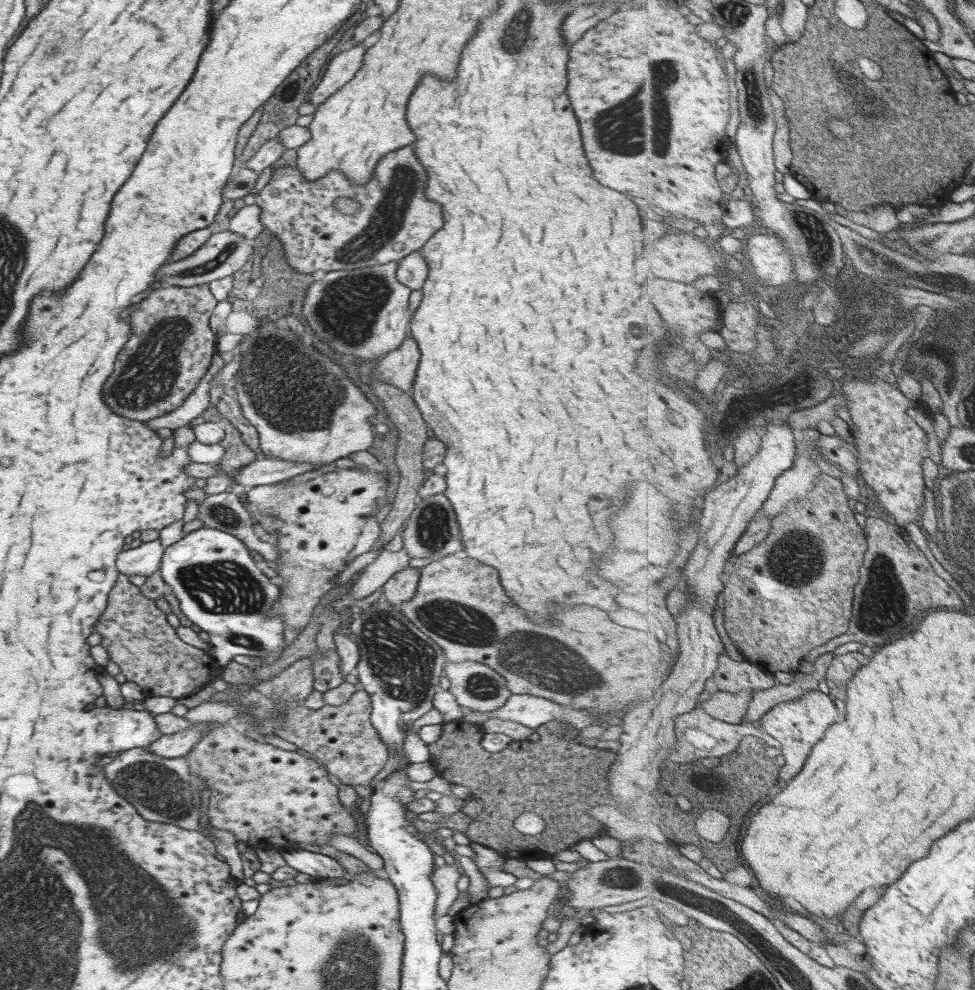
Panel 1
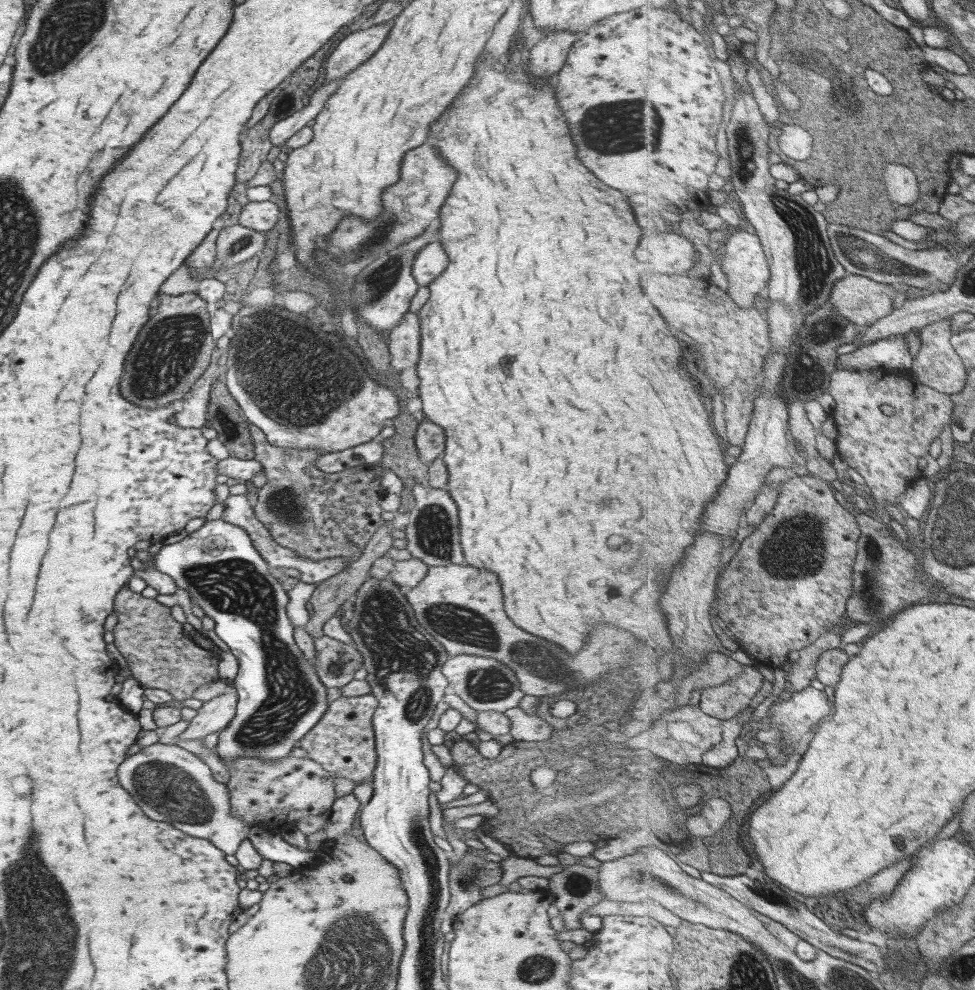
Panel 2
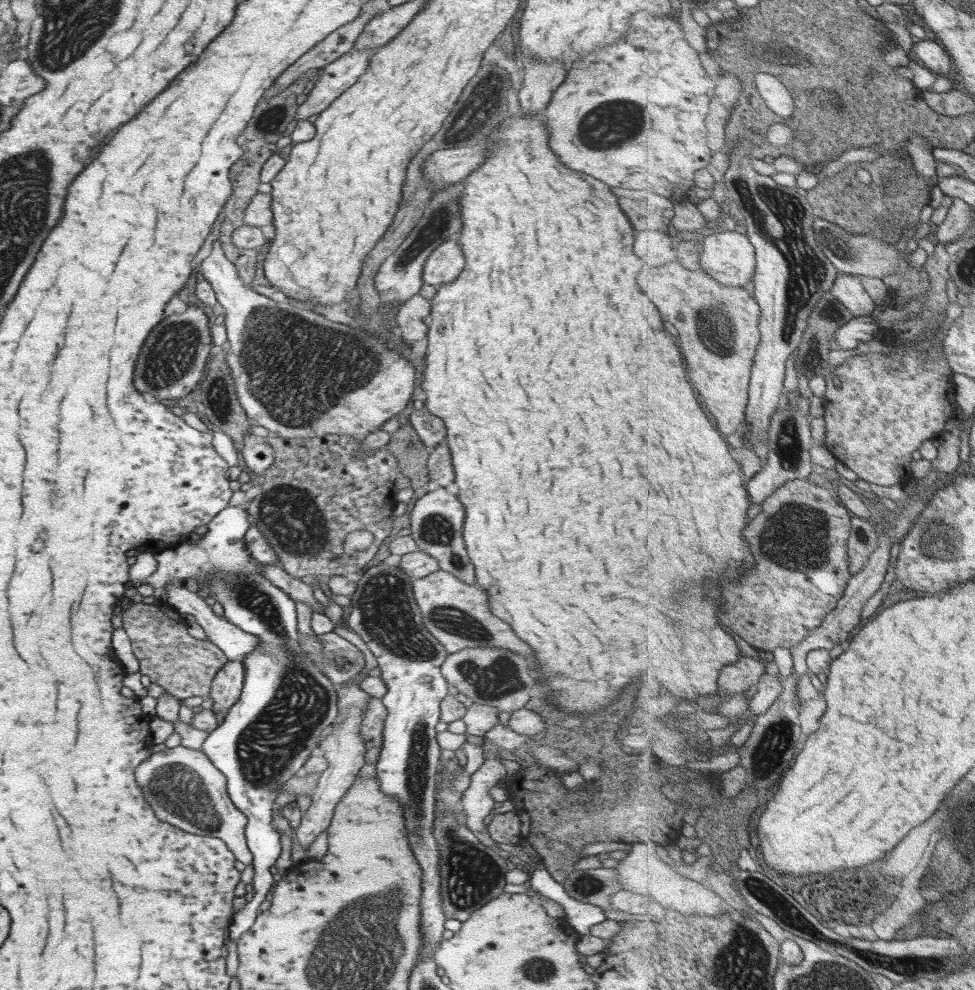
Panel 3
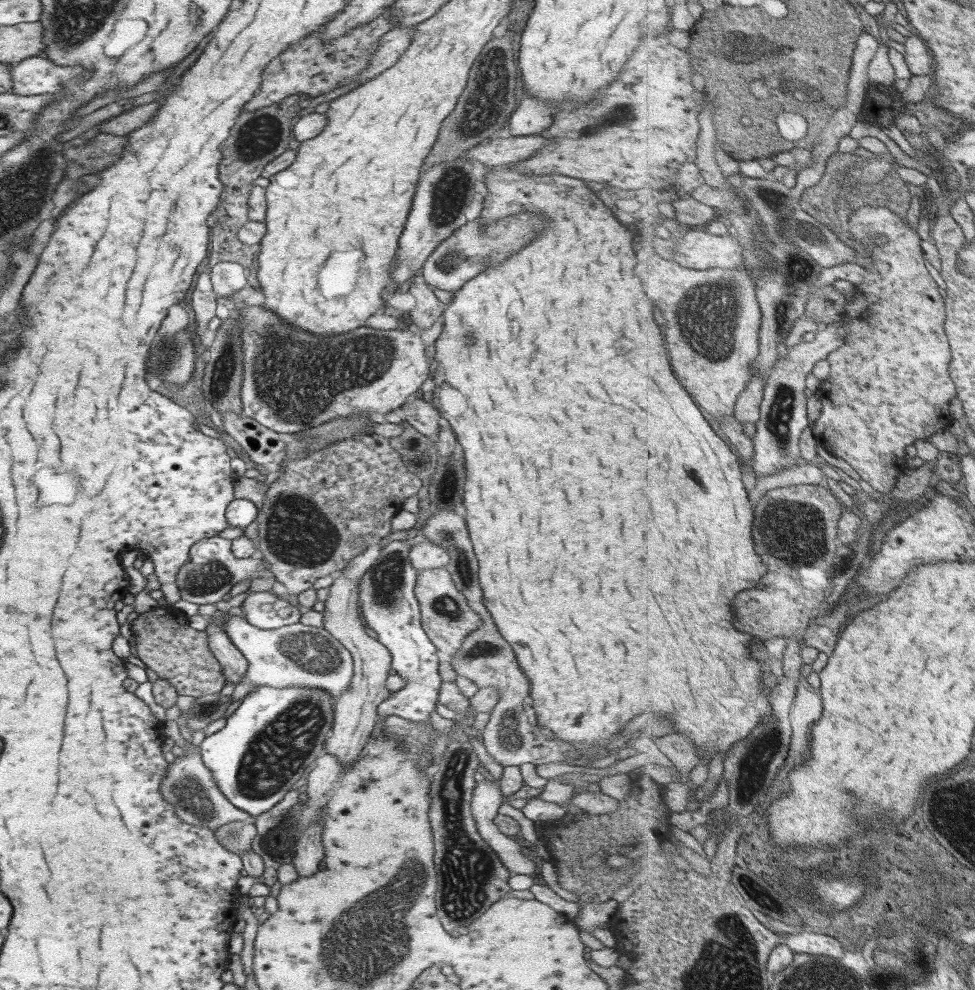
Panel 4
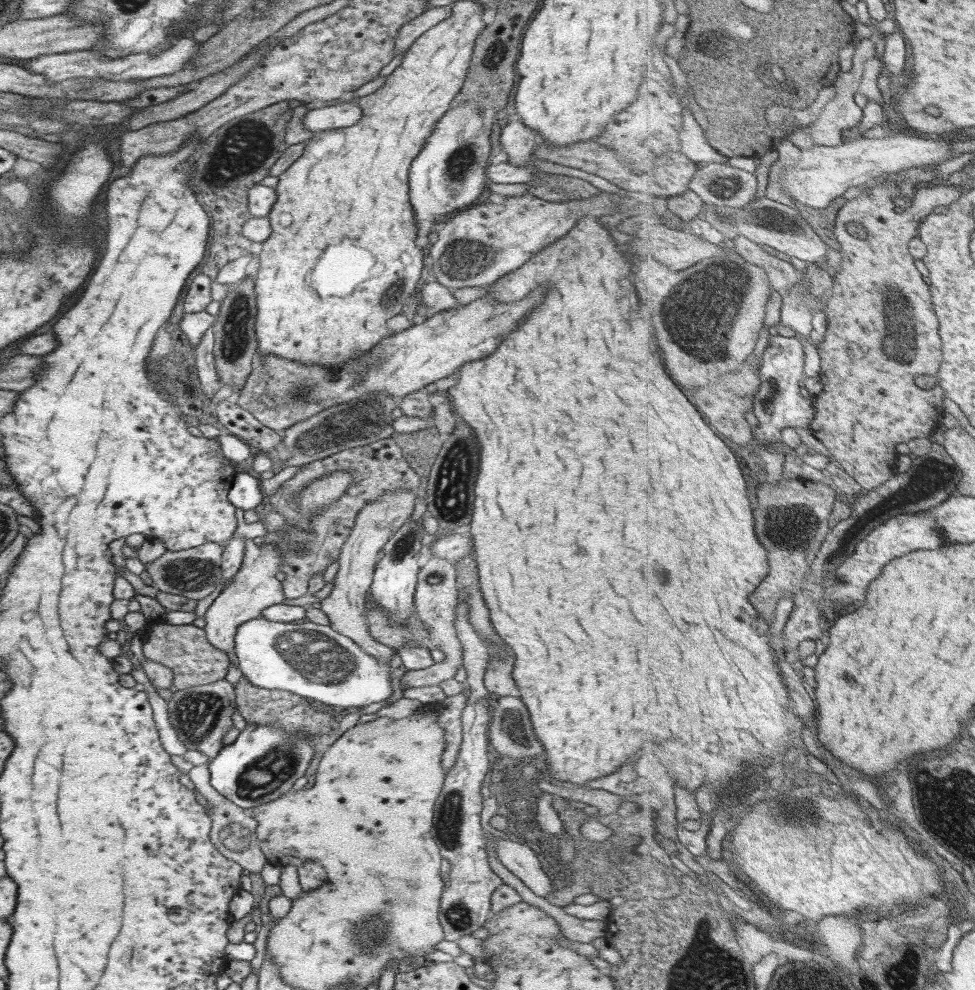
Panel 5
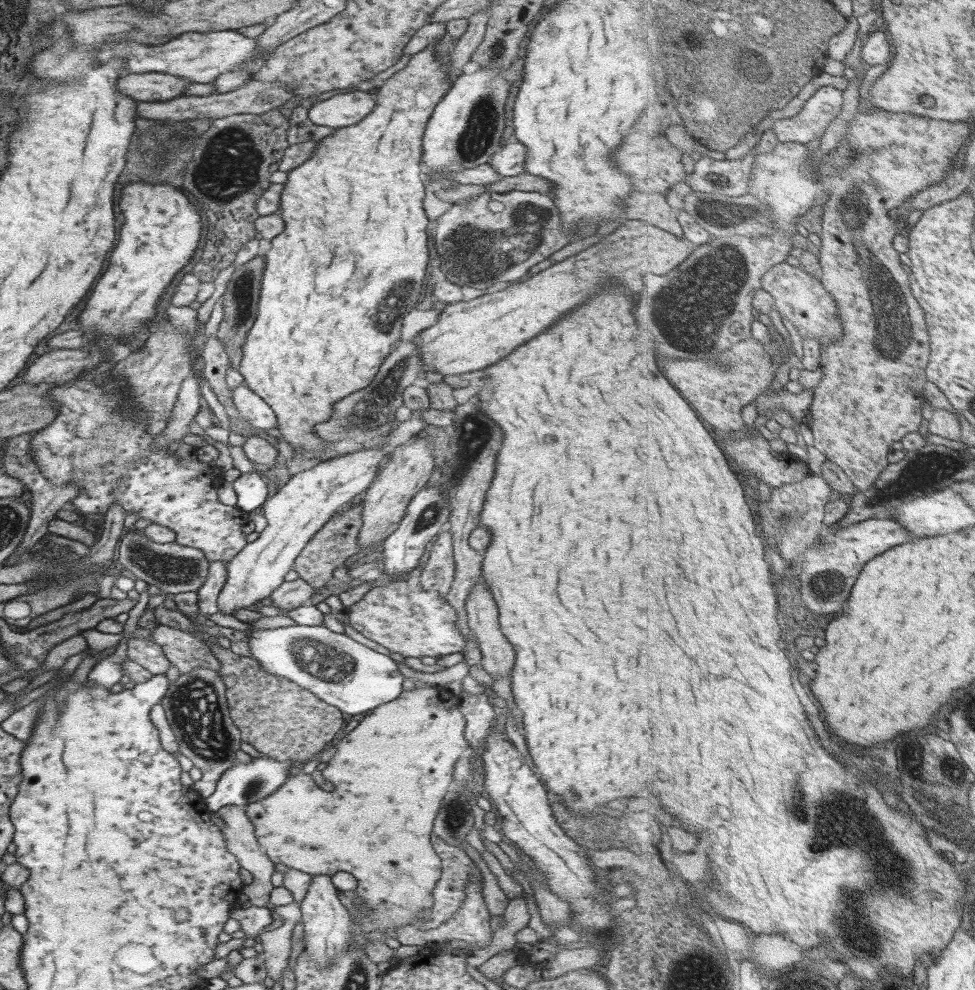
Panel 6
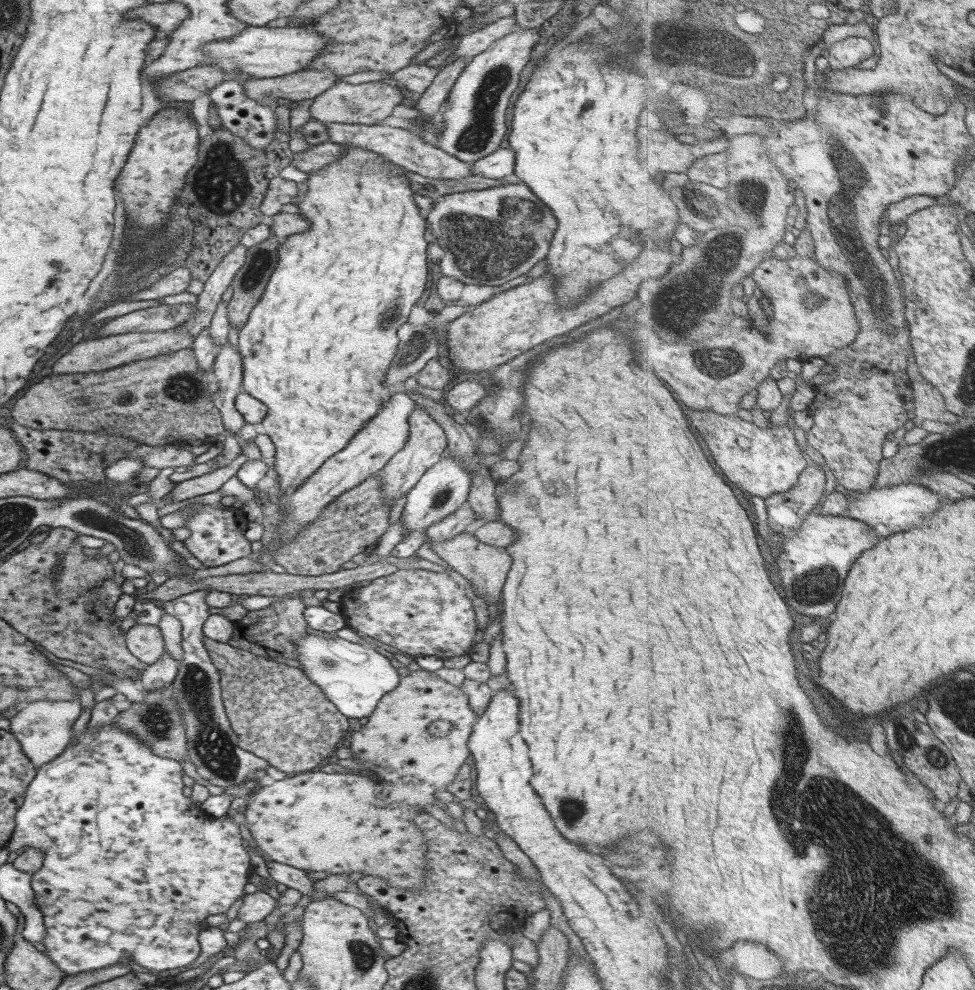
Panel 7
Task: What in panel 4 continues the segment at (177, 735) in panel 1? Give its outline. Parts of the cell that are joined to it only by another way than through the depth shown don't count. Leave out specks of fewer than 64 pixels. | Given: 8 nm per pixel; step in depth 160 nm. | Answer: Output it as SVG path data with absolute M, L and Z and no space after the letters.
M221 612L220 616L208 619L209 623L204 631L207 633L208 649L222 666L224 682L236 685L242 680L248 664L245 657L233 646L229 637L223 632L222 624L228 616L227 612L225 615Z

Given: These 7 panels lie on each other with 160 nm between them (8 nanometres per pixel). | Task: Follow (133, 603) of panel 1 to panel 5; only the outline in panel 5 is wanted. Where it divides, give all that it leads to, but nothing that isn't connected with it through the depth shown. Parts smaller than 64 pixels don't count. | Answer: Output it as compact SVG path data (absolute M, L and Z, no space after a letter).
M149 621L145 625L145 636L142 641L144 658L166 666L172 672L172 686L176 690L185 690L200 684L211 684L224 680L229 661L225 652L211 646L202 628L194 625L170 625L163 621Z

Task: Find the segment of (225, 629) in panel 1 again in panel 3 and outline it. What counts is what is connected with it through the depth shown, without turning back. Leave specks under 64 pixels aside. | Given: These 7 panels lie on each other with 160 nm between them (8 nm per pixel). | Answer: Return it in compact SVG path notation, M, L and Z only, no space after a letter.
M225 507L206 524L207 532L202 534L199 542L189 544L189 540L178 544L174 549L159 550L153 553L156 569L140 584L146 583L153 587L152 596L156 602L166 604L166 594L163 585L170 580L185 581L186 578L202 576L208 570L214 570L212 579L208 582L210 597L219 602L223 608L222 617L239 630L258 638L254 651L241 658L243 663L242 689L237 702L227 709L227 714L221 724L217 725L201 744L200 751L207 756L211 765L223 774L226 782L227 796L247 820L244 837L247 848L252 856L252 888L255 893L265 896L272 884L269 867L281 854L279 833L272 824L272 811L275 809L273 799L277 790L281 790L289 778L302 769L303 764L313 749L318 751L319 738L335 720L337 715L337 686L334 686L315 666L314 662L300 649L298 632L296 631L296 610L294 601L280 588L273 586L261 573L260 568L245 550L243 535L250 523L246 511L240 507Z

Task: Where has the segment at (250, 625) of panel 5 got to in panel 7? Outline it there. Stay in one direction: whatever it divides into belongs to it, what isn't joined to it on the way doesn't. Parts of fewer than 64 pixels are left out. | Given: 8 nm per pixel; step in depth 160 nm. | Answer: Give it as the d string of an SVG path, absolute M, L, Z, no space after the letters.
M305 633L294 640L294 652L304 676L316 684L325 698L346 718L368 717L380 698L391 692L400 679L381 648L331 637L331 634Z

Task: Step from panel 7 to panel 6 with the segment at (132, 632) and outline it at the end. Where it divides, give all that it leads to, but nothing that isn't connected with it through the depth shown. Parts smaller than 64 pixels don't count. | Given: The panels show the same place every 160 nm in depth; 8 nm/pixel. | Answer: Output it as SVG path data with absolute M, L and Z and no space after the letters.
M129 638L126 645L126 656L135 664L142 666L152 675L166 674L170 664L162 655L158 644L151 642L148 638Z

